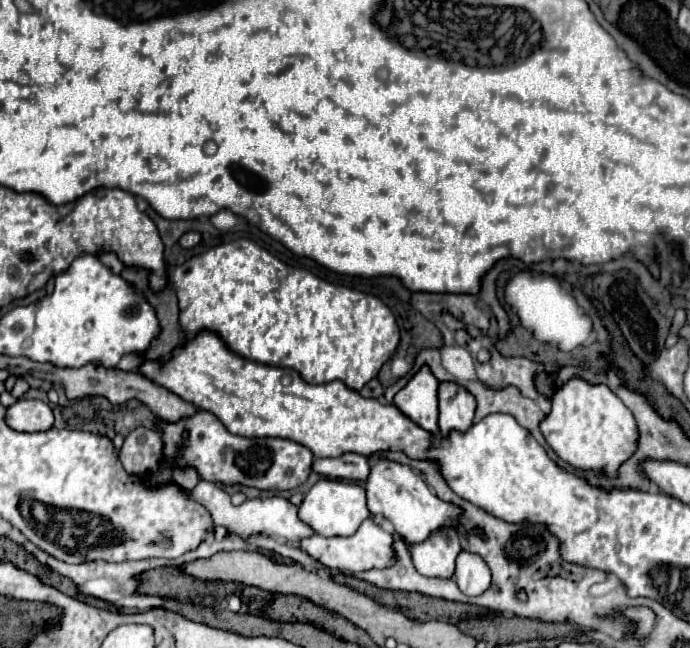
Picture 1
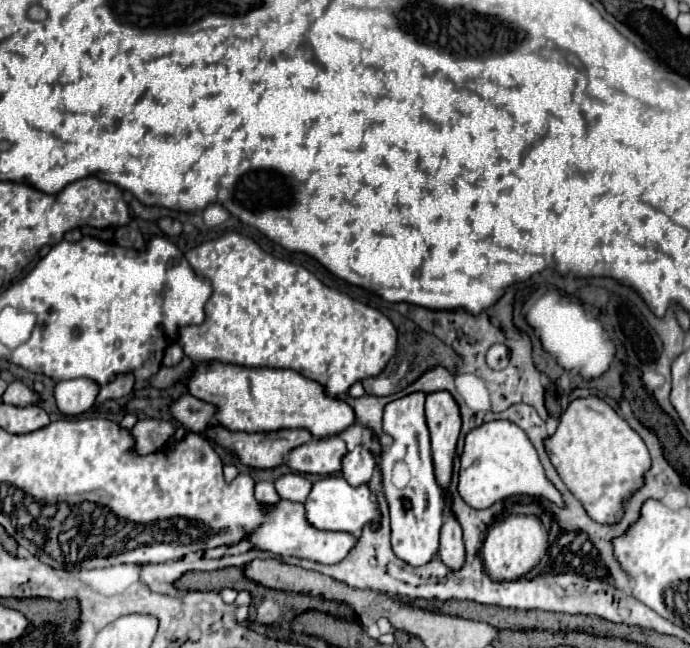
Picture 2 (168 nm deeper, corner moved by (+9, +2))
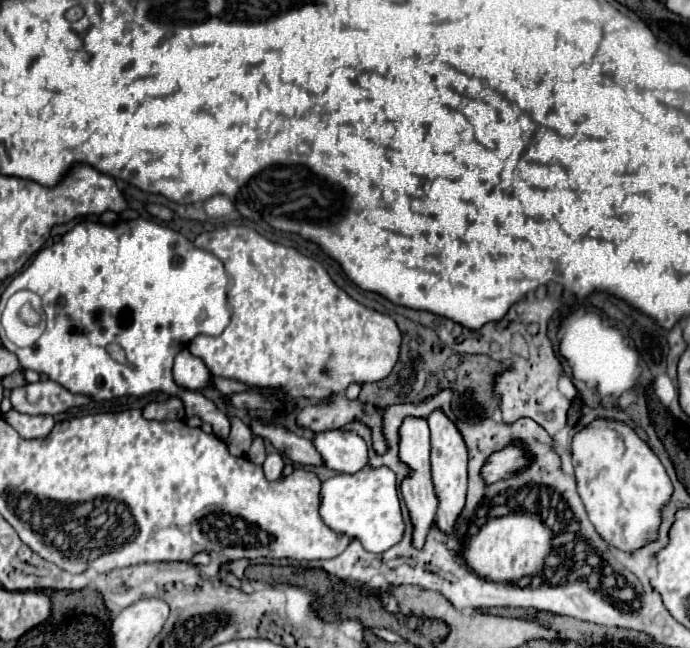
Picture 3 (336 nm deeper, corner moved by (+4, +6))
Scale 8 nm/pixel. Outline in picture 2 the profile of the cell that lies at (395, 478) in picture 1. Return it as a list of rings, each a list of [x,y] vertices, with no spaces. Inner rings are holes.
[[[357,446],[341,458],[341,476],[353,484],[369,484],[375,472],[375,458],[365,446]]]

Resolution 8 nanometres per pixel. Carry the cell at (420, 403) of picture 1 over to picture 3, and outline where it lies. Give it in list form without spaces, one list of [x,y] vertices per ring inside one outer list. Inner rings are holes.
[[[408,416],[402,420],[398,428],[398,458],[410,468],[410,474],[402,480],[400,492],[406,502],[410,522],[412,522],[412,546],[424,548],[424,542],[428,538],[430,528],[436,522],[436,510],[438,510],[438,496],[432,486],[432,474],[430,474],[430,430],[426,418]]]

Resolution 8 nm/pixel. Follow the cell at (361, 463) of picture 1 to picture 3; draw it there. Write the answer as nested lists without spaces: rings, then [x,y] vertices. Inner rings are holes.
[[[252,424],[252,432],[256,436],[268,438],[274,448],[288,458],[292,464],[302,464],[302,466],[324,466],[324,458],[320,458],[320,452],[316,446],[312,446],[310,438],[302,438],[278,424]]]

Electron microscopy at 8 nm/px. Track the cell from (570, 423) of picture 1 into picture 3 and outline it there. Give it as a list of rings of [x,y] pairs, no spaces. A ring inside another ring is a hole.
[[[596,418],[572,438],[572,464],[578,494],[598,534],[620,550],[636,550],[656,538],[660,510],[672,484],[652,448],[624,422]]]

